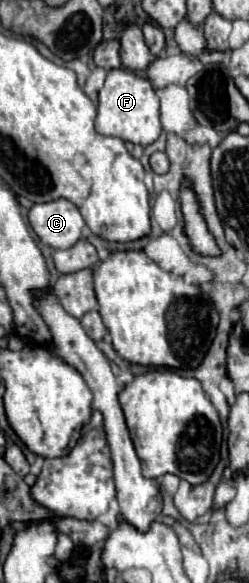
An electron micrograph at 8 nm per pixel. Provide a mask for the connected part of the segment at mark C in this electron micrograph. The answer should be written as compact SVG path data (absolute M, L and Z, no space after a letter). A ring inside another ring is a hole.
M68 200L34 204L28 214L30 226L42 244L52 248L70 248L82 238L84 218Z

